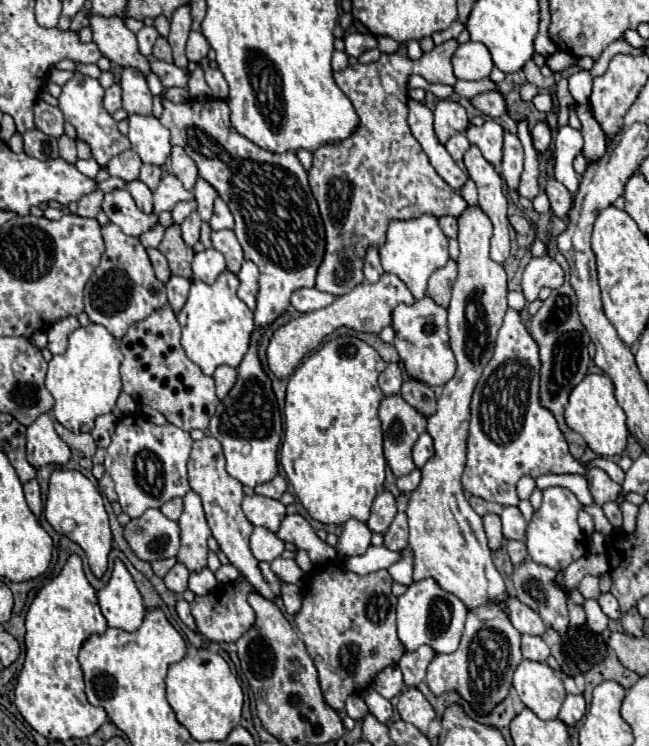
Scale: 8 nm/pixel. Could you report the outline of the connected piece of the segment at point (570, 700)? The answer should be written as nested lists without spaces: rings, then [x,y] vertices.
[[[568,695],[562,709],[560,709],[558,719],[562,723],[566,723],[568,727],[574,727],[582,717],[584,717],[584,697],[582,695]]]

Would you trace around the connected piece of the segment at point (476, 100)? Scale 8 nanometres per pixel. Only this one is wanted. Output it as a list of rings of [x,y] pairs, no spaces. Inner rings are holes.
[[[500,91],[480,93],[480,95],[472,97],[470,103],[472,103],[478,111],[482,111],[484,115],[488,115],[488,117],[492,117],[492,119],[496,119],[496,117],[500,117],[500,115],[504,115],[504,113],[508,111],[506,99],[504,99],[504,95],[502,95]]]

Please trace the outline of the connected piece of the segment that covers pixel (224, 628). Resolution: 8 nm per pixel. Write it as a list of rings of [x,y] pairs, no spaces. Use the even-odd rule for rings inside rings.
[[[238,577],[232,583],[224,583],[218,585],[218,589],[210,591],[204,597],[196,597],[190,607],[192,607],[192,615],[196,619],[198,625],[198,633],[204,635],[210,641],[218,641],[218,643],[230,643],[230,641],[238,641],[252,625],[254,625],[254,609],[248,603],[248,595],[254,593],[254,587],[246,581],[246,577]]]

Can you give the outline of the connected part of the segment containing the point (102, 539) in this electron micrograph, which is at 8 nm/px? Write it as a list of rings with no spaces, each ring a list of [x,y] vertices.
[[[54,469],[50,475],[44,515],[58,533],[66,533],[72,541],[76,541],[84,549],[92,573],[96,577],[102,577],[108,569],[112,533],[110,533],[110,525],[108,525],[108,515],[104,509],[104,499],[100,495],[100,491],[96,489],[96,485],[88,477],[84,477],[80,471]]]

